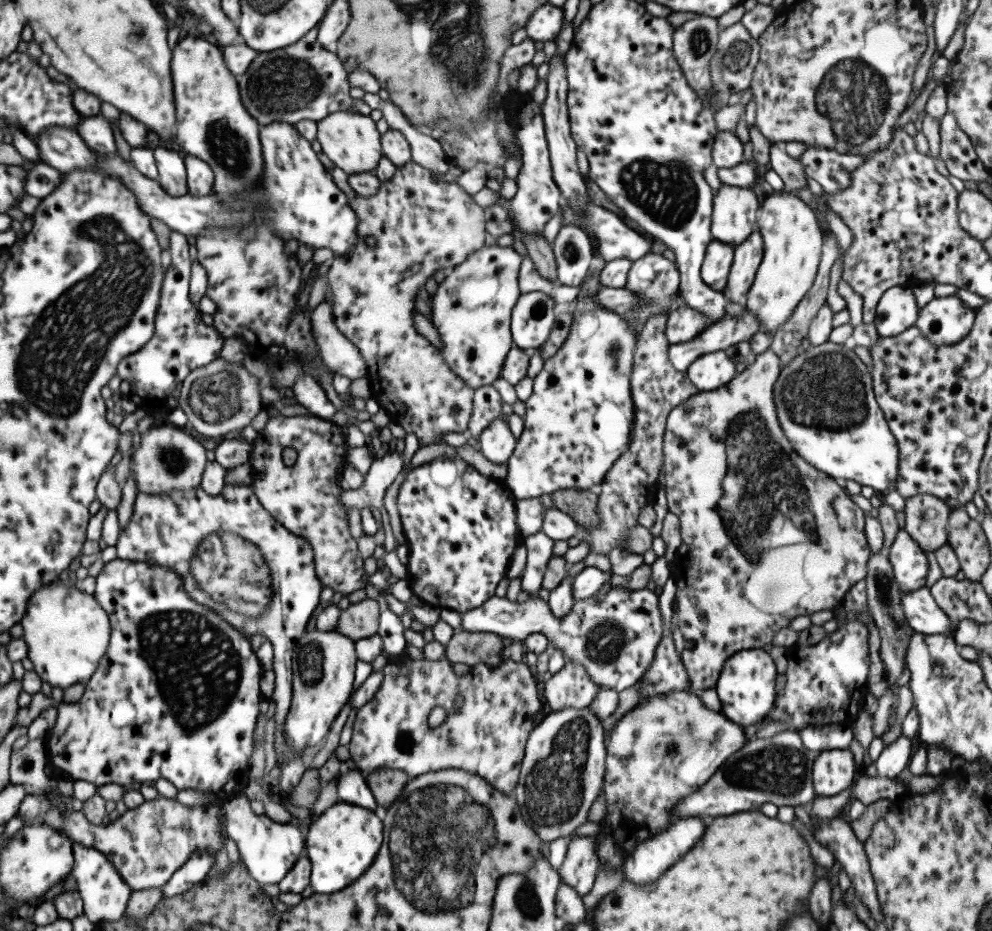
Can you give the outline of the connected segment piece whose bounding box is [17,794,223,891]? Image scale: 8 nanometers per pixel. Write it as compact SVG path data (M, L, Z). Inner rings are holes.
M42 794L28 795L22 801L17 814L24 819L24 825L46 823L62 831L72 842L76 841L86 848L99 850L134 891L161 888L199 848L211 848L219 854L223 847L219 821L221 809L221 804L187 807L176 799L160 796L128 809L106 825L95 825L82 811L73 811L68 807L67 810L58 810L47 800L45 794Z

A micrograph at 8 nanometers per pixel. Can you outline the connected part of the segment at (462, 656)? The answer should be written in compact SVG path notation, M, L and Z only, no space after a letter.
M459 628L445 645L445 658L450 663L462 663L472 666L484 663L498 667L502 654L507 655L507 648L502 644L500 635L489 632L468 632Z

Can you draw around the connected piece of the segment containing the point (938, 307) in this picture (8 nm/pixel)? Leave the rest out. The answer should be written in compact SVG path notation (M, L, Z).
M948 295L934 298L918 312L919 316L916 319L915 325L926 338L931 340L931 343L935 344L935 348L959 343L970 332L974 324L975 310L956 297L956 295Z

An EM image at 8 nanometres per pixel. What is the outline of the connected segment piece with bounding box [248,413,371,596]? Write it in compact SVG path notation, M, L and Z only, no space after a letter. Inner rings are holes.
M312 415L272 417L264 429L258 431L258 437L250 444L250 458L253 476L251 488L258 497L260 504L276 519L283 524L292 534L297 534L308 541L313 548L315 571L321 580L323 588L330 587L334 592L345 596L366 588L369 582L364 581L364 563L358 553L357 543L350 535L348 529L348 508L343 508L339 502L341 490L344 489L343 466L348 462L347 455L350 450L346 436L340 424L334 424L330 419L323 419ZM292 448L296 451L297 458L293 465L287 466L282 461L284 449Z

